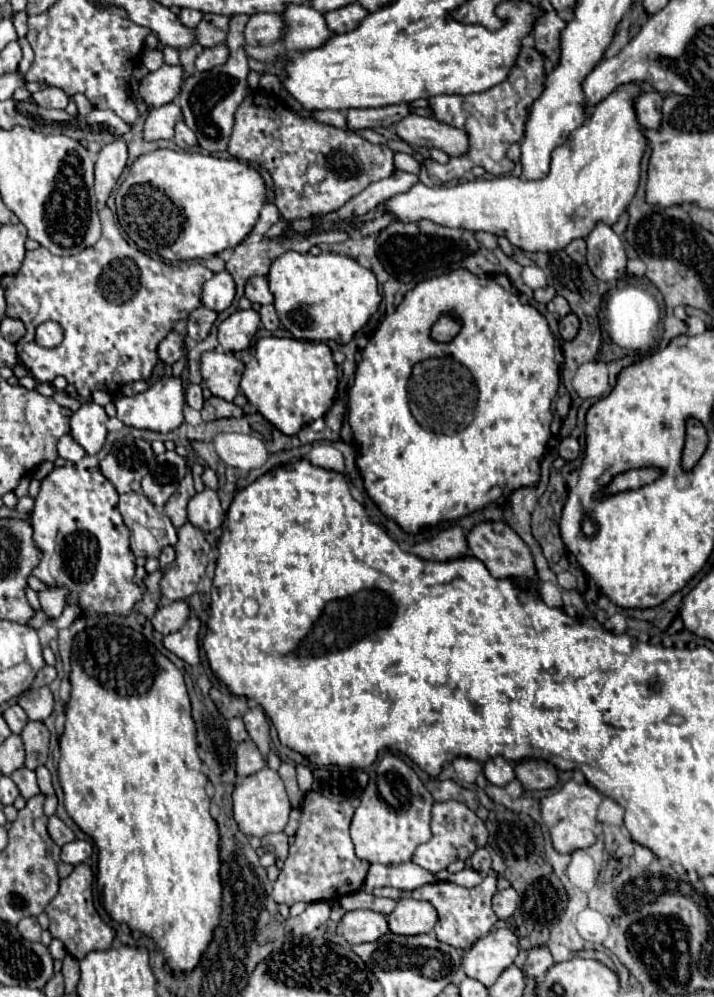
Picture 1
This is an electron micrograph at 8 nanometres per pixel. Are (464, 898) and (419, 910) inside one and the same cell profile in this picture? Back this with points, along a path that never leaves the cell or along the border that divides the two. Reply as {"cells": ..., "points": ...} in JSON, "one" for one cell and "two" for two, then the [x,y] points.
{"cells":"two","points":[[409,894],[413,896],[413,899],[429,901],[437,910],[438,919],[437,924],[434,926],[433,934]]}

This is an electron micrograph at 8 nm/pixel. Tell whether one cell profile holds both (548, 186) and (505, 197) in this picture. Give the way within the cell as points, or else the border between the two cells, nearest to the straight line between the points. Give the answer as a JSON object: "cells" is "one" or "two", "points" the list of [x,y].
{"cells":"one","points":[[530,207]]}

